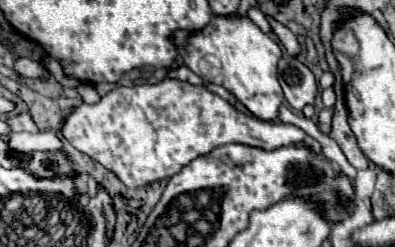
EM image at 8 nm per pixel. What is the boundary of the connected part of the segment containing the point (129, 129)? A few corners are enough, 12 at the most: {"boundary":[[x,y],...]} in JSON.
{"boundary":[[176,78],[80,104],[62,134],[128,188],[236,142],[306,138]]}

